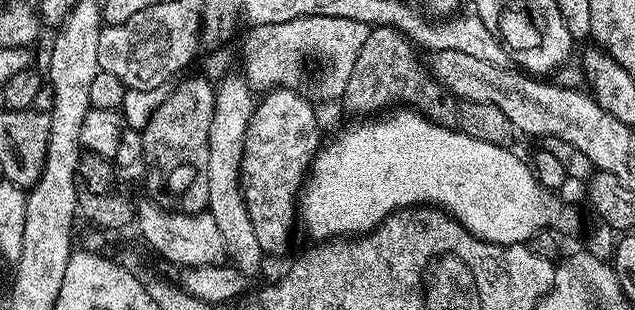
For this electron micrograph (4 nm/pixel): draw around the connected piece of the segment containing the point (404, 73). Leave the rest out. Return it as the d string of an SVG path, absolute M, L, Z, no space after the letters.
M376 26L371 31L371 35L358 53L357 64L354 65L353 72L350 73L349 82L345 85L345 92L341 99L341 106L347 110L352 110L355 116L375 116L380 112L390 111L392 108L414 108L432 122L449 126L452 128L459 125L459 104L460 99L443 87L431 75L428 63L419 59L420 51L415 43L409 41L401 32L397 32L388 26Z

